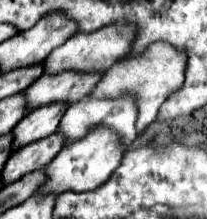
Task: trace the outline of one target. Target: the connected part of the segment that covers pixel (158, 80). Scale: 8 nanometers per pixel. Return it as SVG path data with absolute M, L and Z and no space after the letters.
M150 43L144 51L134 53L110 67L110 71L104 73L100 83L94 87L94 97L116 97L120 93L134 93L138 95L138 121L136 129L144 131L156 117L162 107L162 103L172 95L174 91L182 89L184 83L184 71L186 71L186 51L180 47L174 47L170 43Z

